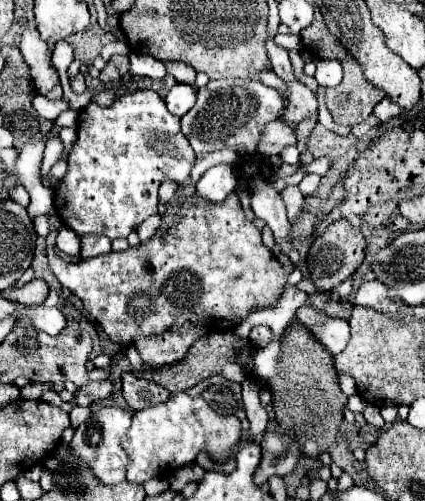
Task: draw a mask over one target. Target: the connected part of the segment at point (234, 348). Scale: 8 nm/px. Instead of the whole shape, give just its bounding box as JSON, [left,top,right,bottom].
[140,331,258,393]

